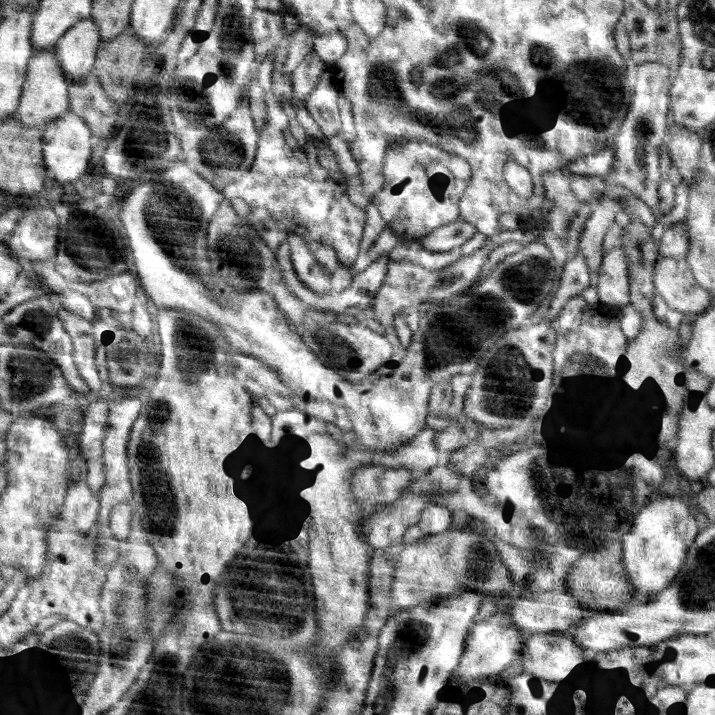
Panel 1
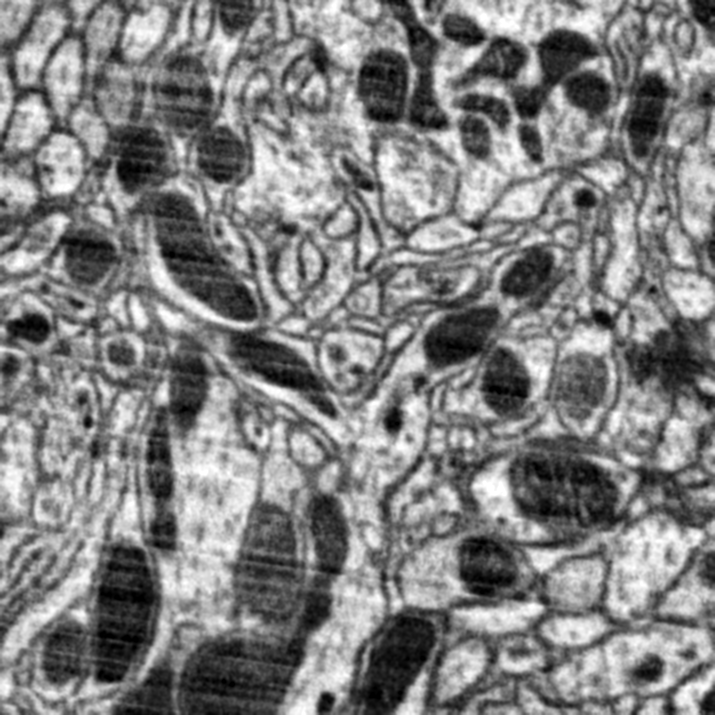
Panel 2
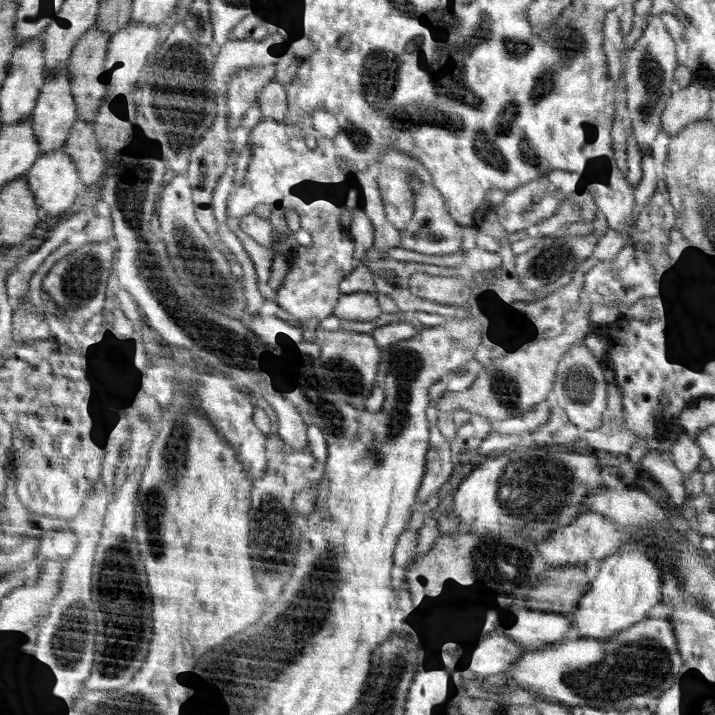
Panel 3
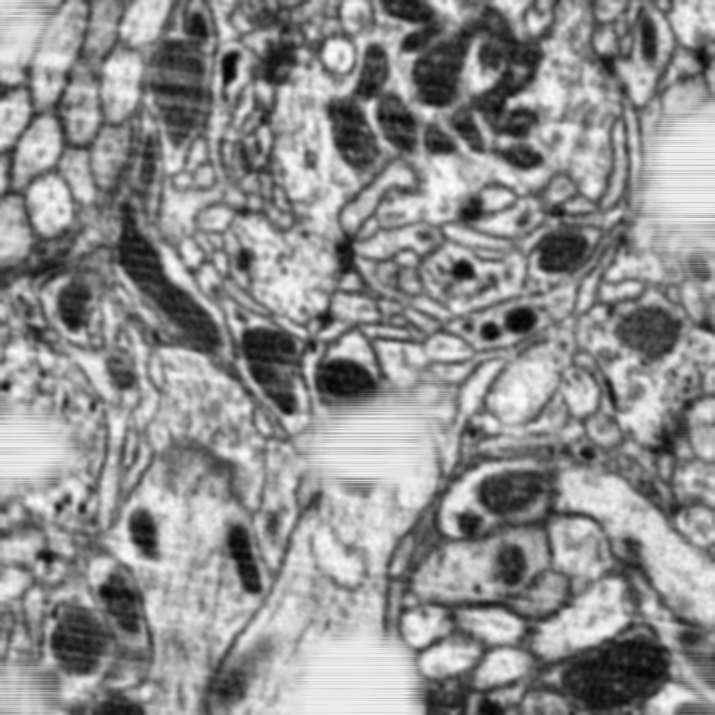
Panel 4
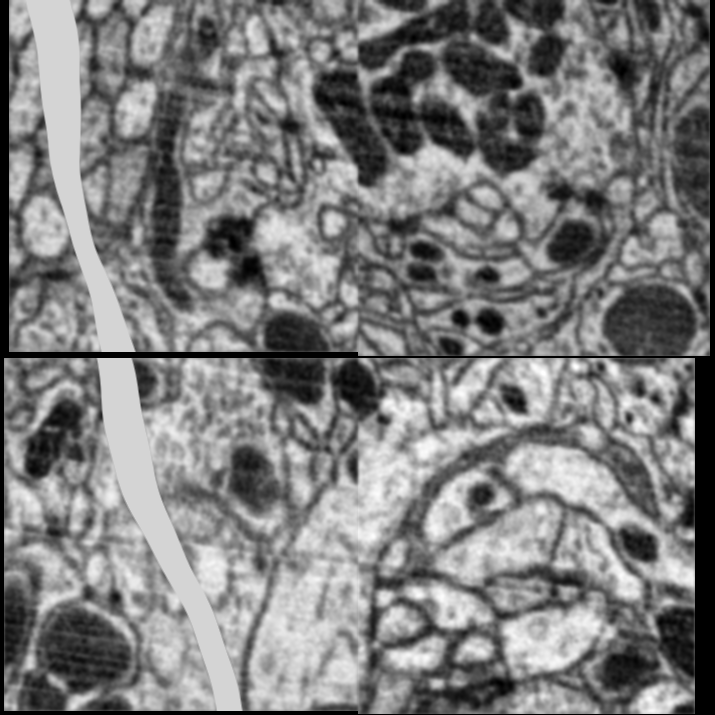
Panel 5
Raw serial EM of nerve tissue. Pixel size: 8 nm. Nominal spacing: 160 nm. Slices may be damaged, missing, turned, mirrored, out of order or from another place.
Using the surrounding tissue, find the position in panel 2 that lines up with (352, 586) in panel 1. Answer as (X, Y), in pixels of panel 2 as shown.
(352, 586)

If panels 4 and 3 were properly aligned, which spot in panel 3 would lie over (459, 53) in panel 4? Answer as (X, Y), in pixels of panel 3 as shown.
(459, 53)

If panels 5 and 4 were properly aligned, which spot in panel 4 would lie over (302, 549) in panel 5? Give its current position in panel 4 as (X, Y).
(286, 556)

